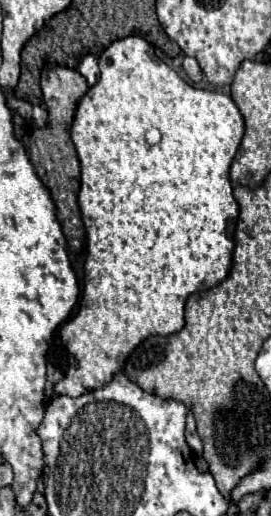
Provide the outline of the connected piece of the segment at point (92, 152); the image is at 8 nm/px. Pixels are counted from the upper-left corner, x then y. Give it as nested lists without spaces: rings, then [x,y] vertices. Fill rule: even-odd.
[[[127,36],[121,40],[115,40],[101,56],[99,56],[99,70],[101,76],[95,86],[91,86],[83,98],[77,104],[75,118],[71,124],[71,140],[75,144],[79,162],[81,162],[81,188],[79,188],[79,208],[81,218],[87,230],[87,258],[85,258],[85,284],[83,284],[83,296],[79,302],[79,310],[73,318],[61,324],[59,336],[67,350],[67,372],[65,376],[53,384],[53,394],[47,398],[47,404],[57,396],[81,396],[93,388],[101,388],[111,380],[111,374],[121,370],[123,360],[131,354],[131,350],[143,342],[149,336],[169,336],[179,332],[183,328],[183,306],[191,292],[213,288],[215,284],[223,282],[231,268],[231,256],[233,256],[233,234],[235,234],[235,216],[239,214],[239,206],[233,198],[233,188],[229,182],[229,166],[231,160],[241,144],[243,138],[243,118],[235,106],[235,102],[221,94],[211,90],[201,90],[189,86],[185,80],[179,78],[179,74],[169,68],[163,60],[155,56],[153,46],[143,40],[141,36]]]

